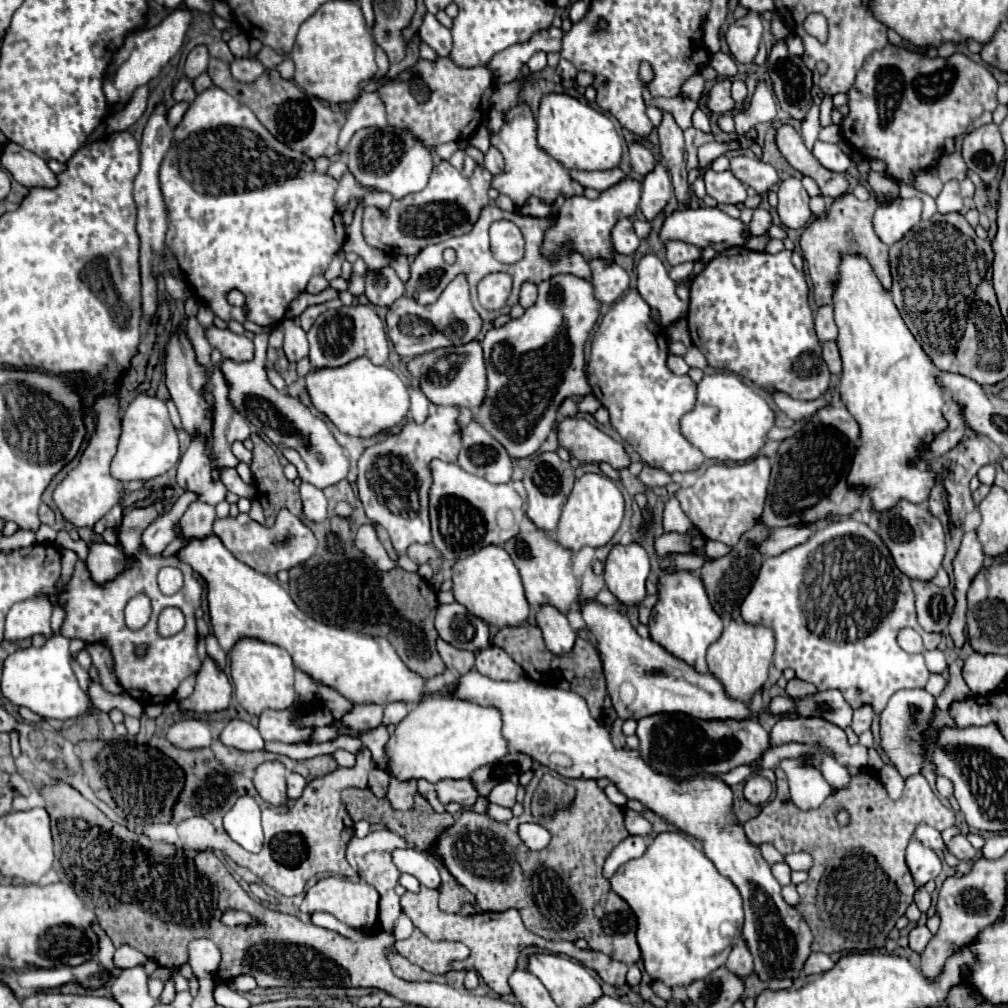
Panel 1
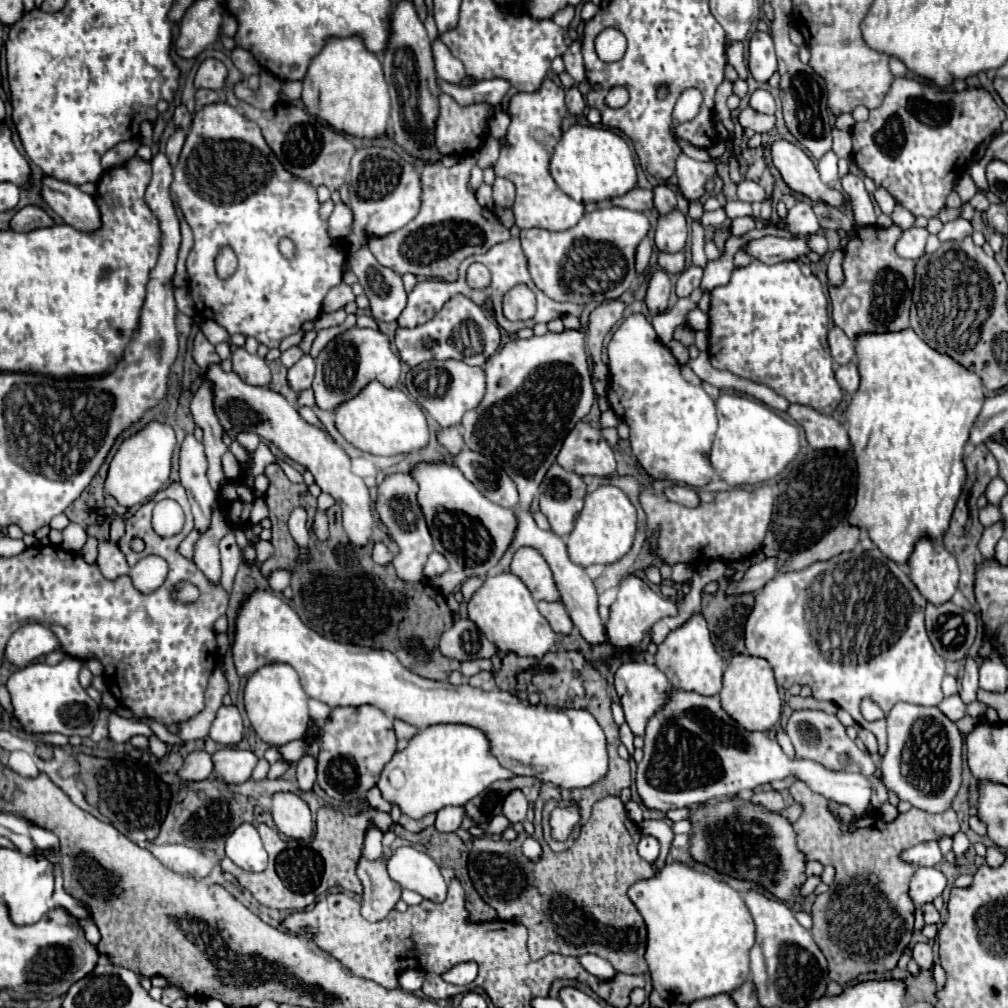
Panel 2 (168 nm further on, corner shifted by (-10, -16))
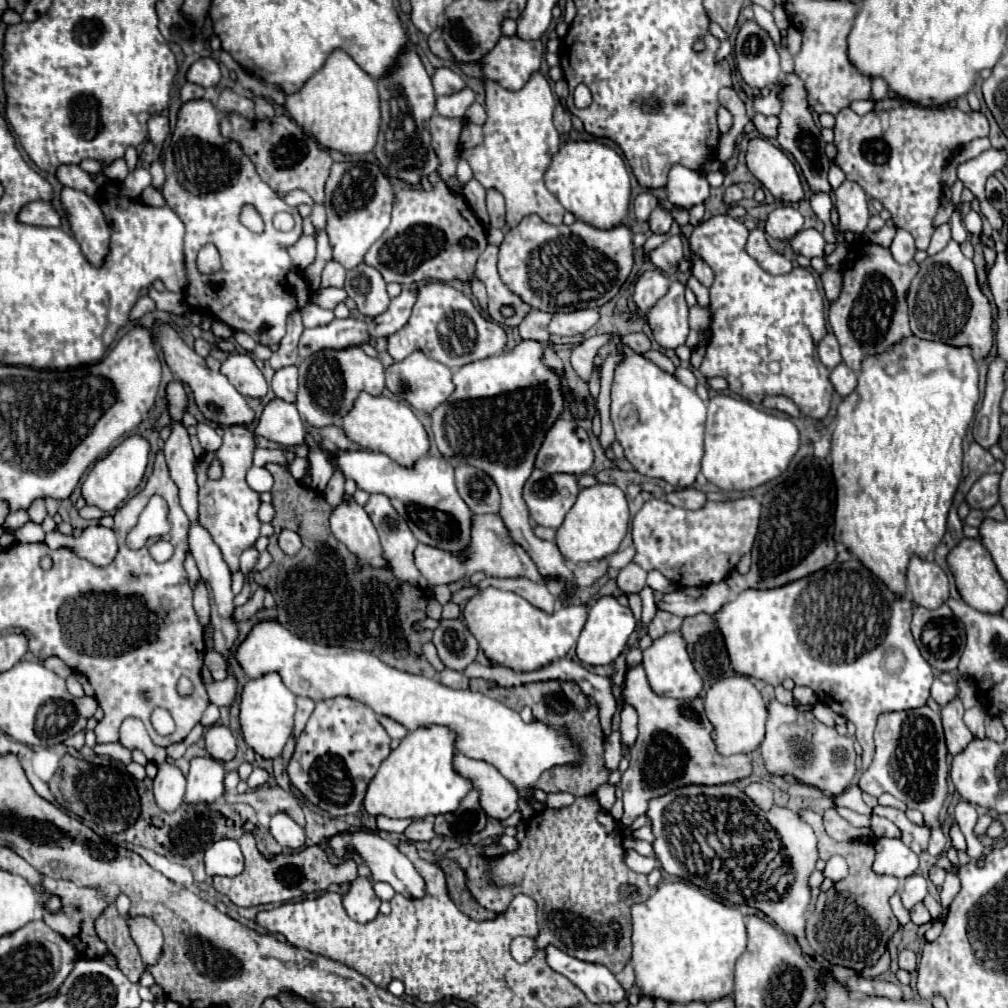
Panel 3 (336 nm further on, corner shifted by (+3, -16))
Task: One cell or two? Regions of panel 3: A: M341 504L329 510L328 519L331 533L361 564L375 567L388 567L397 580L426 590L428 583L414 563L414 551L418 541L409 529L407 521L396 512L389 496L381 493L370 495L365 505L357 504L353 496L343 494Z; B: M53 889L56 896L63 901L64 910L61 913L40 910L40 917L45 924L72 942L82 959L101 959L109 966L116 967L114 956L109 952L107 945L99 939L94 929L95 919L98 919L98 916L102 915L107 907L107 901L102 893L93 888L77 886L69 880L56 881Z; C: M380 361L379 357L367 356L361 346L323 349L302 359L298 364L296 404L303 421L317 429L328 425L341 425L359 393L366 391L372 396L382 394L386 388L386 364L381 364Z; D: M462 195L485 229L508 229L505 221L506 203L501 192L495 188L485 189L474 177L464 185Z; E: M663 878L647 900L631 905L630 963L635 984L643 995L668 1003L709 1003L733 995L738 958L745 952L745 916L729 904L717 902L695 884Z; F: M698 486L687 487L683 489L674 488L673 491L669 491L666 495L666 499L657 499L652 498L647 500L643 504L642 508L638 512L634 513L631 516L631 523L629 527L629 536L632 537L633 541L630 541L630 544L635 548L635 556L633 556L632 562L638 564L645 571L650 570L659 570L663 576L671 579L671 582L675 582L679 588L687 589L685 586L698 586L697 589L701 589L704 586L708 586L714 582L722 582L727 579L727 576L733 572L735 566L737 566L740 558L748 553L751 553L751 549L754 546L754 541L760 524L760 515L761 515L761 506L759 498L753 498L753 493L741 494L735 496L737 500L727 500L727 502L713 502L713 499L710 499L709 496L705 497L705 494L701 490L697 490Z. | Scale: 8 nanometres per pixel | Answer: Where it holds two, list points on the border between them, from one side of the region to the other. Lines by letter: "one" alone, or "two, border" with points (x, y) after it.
A: two, border (363, 505), (364, 511), (376, 530), (382, 557), (387, 566)
B: one
C: one
D: two, border (486, 189), (485, 206), (490, 226)
E: one
F: two, border (709, 499), (696, 509), (679, 507), (665, 500)

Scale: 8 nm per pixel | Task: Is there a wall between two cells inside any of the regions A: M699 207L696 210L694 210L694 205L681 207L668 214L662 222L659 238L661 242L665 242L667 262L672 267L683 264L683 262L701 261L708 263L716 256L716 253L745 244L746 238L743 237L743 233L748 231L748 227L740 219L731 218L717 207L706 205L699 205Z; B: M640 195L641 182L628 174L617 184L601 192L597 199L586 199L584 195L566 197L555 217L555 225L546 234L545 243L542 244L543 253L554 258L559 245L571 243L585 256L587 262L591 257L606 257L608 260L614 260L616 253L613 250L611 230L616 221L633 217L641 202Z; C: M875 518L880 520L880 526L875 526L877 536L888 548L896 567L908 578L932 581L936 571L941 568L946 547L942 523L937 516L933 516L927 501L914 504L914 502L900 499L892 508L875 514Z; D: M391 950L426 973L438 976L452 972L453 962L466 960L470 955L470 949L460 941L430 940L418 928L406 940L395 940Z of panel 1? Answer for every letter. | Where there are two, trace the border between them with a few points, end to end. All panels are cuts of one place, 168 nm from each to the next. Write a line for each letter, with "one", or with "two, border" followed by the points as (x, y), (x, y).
A: two, border (665, 242), (669, 239), (677, 239), (698, 246), (710, 245), (717, 252)
B: one
C: one
D: one

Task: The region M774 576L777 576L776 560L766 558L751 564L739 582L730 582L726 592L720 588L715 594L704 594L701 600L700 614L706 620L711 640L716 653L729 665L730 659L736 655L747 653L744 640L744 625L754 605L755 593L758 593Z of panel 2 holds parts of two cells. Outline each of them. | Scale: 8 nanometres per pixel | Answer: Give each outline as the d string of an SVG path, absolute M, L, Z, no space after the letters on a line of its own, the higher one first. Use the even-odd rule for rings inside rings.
M766 558L761 562L751 564L746 569L744 577L739 582L730 582L726 588L726 596L738 596L758 593L774 576L777 576L776 560Z
M720 588L715 594L704 594L700 614L706 620L716 653L729 665L736 655L747 653L744 625L754 605L755 593L726 596Z

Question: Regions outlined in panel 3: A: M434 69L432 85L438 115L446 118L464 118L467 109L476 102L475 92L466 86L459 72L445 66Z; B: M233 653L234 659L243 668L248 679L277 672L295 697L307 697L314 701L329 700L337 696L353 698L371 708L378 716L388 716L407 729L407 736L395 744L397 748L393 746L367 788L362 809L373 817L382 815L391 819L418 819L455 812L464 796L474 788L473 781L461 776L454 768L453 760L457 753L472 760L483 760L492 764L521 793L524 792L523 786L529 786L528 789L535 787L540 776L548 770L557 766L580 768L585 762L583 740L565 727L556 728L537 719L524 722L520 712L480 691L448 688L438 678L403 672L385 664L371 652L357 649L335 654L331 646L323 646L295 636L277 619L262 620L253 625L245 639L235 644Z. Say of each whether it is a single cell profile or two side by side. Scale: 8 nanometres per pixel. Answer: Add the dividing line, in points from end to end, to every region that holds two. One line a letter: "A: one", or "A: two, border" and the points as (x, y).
A: two, border (465, 85), (457, 91), (436, 96)
B: two, border (408, 732), (422, 725), (447, 725), (458, 736), (455, 743), (458, 752)

